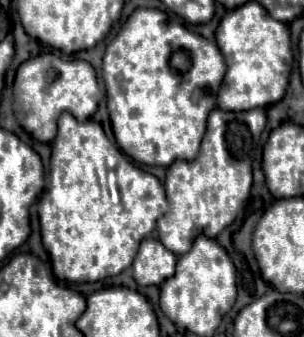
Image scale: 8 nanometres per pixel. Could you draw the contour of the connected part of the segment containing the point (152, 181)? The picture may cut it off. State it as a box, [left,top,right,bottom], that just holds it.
[38,113,167,283]

